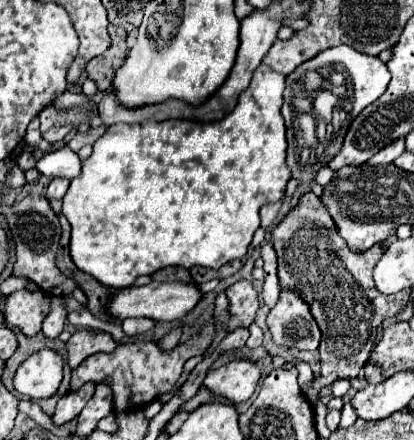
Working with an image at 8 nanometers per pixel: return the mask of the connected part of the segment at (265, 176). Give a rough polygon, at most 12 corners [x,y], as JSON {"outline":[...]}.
{"outline":[[286,77],[220,121],[112,125],[70,255],[124,289],[246,255],[282,199]]}

